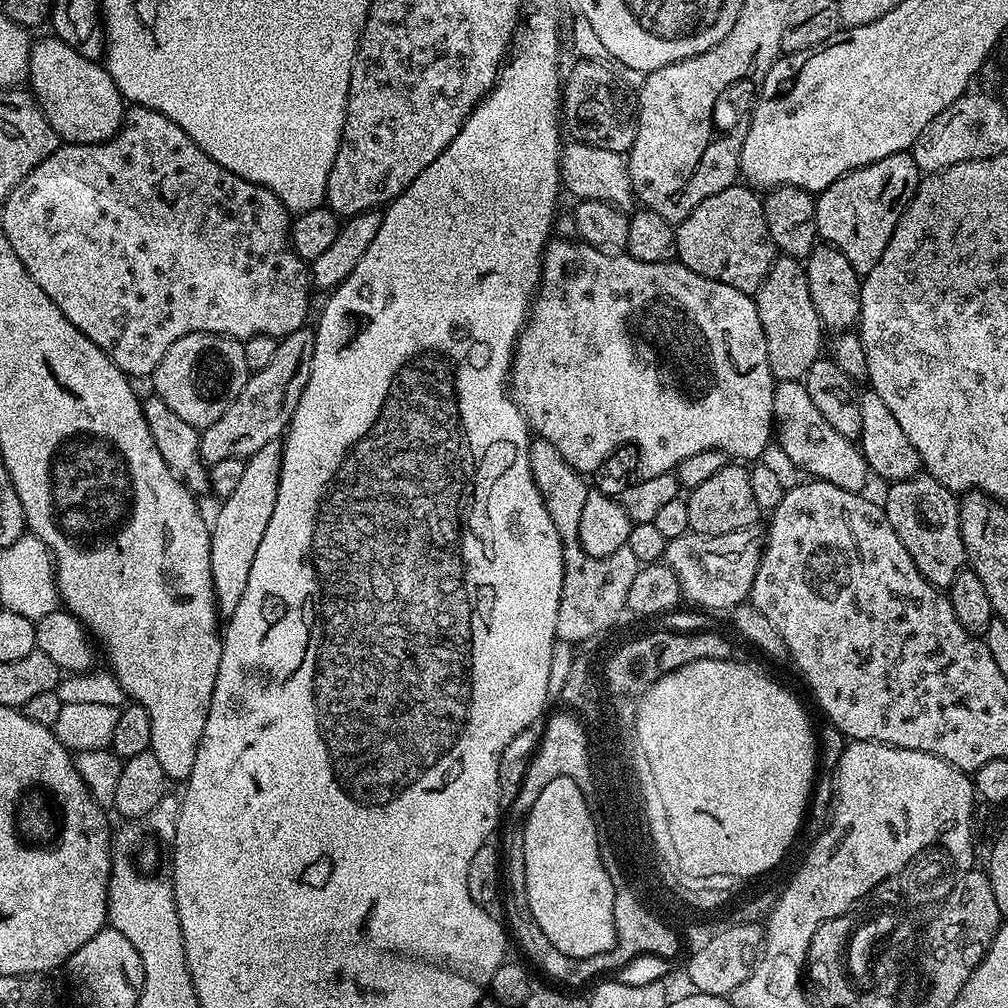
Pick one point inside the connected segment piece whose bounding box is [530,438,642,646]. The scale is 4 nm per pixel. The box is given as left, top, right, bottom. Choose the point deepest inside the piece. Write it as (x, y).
(595, 591)

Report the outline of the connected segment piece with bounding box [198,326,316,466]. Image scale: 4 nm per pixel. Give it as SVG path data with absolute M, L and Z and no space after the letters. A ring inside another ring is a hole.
M305 326L294 330L277 343L274 358L270 358L262 370L249 375L246 386L242 386L238 398L230 402L226 414L222 414L218 422L199 433L200 458L205 464L211 466L214 462L222 462L222 458L246 461L255 452L262 450L266 442L280 440L287 433L288 424L298 406L298 398L302 398L306 382L310 382L315 341L315 331Z

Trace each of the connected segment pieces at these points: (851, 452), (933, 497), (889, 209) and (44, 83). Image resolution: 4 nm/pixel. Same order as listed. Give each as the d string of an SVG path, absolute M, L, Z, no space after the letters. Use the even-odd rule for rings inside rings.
M782 380L775 385L772 414L774 417L774 432L778 437L778 442L782 446L782 450L786 450L786 454L790 454L790 459L800 467L801 473L817 480L830 482L842 490L858 493L865 491L864 483L870 480L866 458L853 441L846 439L842 434L838 434L838 430L834 430L834 426L830 426L830 422L826 422L826 418L822 414L818 414L818 406L814 406L814 401L810 398L810 394L805 390L801 381Z
M927 474L897 480L889 483L887 488L882 507L890 526L894 526L894 534L898 534L898 538L902 538L902 546L910 550L910 558L914 558L914 566L918 566L922 578L935 588L948 589L966 564L957 493Z
M908 152L890 154L852 172L845 172L826 191L815 197L819 239L825 245L837 248L842 254L846 254L846 262L854 266L854 270L861 278L868 276L870 270L878 266L878 258L882 258L882 250L886 250L886 242L890 242L890 234L894 234L900 215L908 209L908 203L914 198L921 179L920 167Z
M55 34L32 45L27 83L49 126L70 144L100 144L120 131L126 101L103 63L78 54Z

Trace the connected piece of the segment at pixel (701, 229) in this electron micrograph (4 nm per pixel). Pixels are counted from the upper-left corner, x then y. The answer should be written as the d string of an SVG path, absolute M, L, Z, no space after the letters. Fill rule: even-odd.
M740 182L694 206L690 215L679 221L675 229L679 263L694 270L694 274L702 274L714 282L726 282L726 286L749 294L760 289L778 255L764 217L763 199Z

